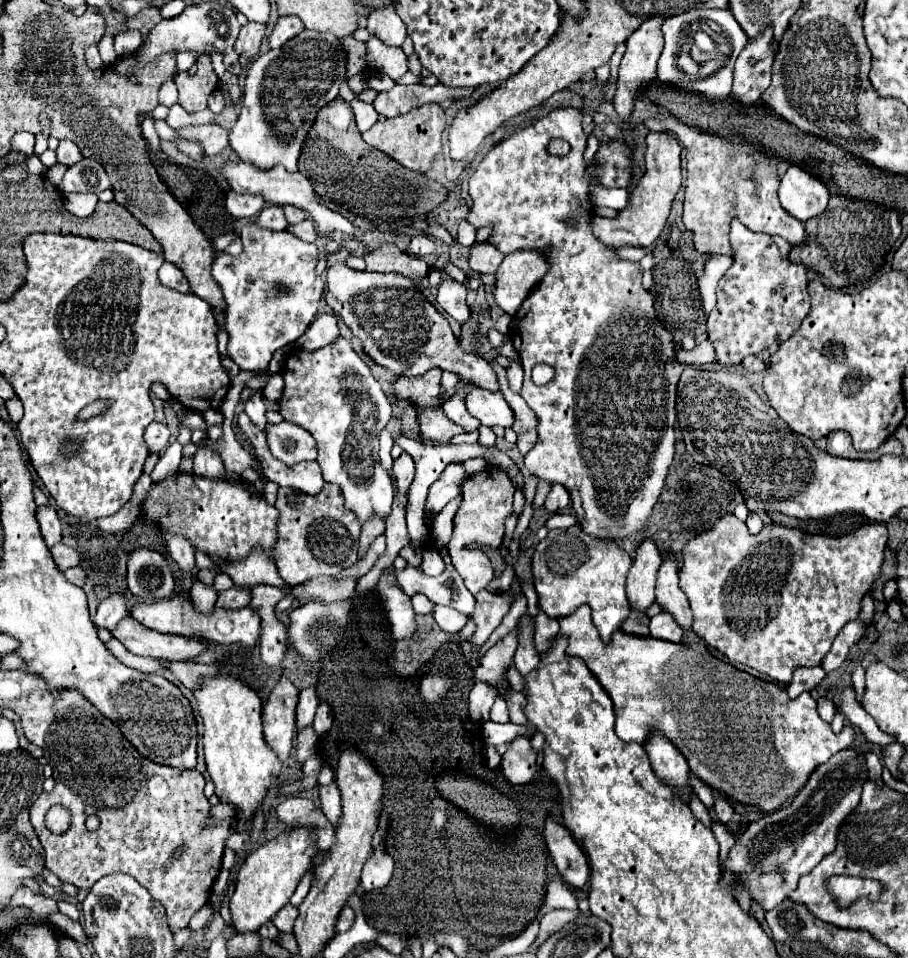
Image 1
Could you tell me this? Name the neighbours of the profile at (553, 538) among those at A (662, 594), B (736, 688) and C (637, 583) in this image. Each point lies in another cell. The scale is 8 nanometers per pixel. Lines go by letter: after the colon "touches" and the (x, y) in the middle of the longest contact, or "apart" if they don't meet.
A: apart
B: touches (591, 621)
C: touches (626, 583)

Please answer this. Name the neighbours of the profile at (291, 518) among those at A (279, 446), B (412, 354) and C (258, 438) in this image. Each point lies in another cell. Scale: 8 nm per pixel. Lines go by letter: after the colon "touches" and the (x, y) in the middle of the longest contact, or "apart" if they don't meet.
A: apart
B: apart
C: touches (303, 491)

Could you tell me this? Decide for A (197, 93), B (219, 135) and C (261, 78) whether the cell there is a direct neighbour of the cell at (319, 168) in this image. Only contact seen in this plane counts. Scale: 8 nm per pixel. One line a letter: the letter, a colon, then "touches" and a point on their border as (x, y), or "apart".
A: apart
B: apart
C: touches (310, 129)

